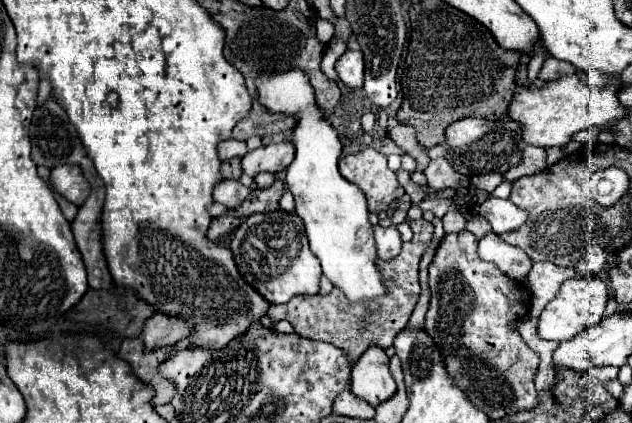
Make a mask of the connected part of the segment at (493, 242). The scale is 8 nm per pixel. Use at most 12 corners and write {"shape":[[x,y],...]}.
{"shape":[[496,232],[480,238],[478,254],[524,282],[530,256]]}

